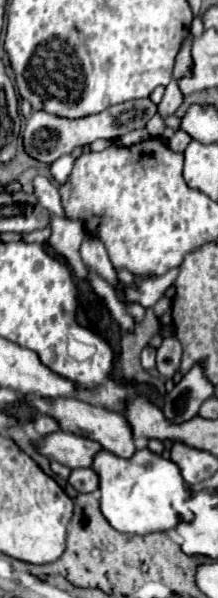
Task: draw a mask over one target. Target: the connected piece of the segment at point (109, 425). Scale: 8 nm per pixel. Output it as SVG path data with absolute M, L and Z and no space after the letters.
M27 396L27 400L41 412L41 414L49 414L51 418L59 420L59 424L63 424L65 432L73 432L77 436L87 436L89 440L99 442L105 450L121 456L121 458L131 458L135 454L135 442L133 442L133 430L127 422L127 418L123 414L117 412L107 412L105 408L99 406L91 406L87 402L75 400L75 398L55 398L55 400L43 400L43 398L35 398L35 396Z

